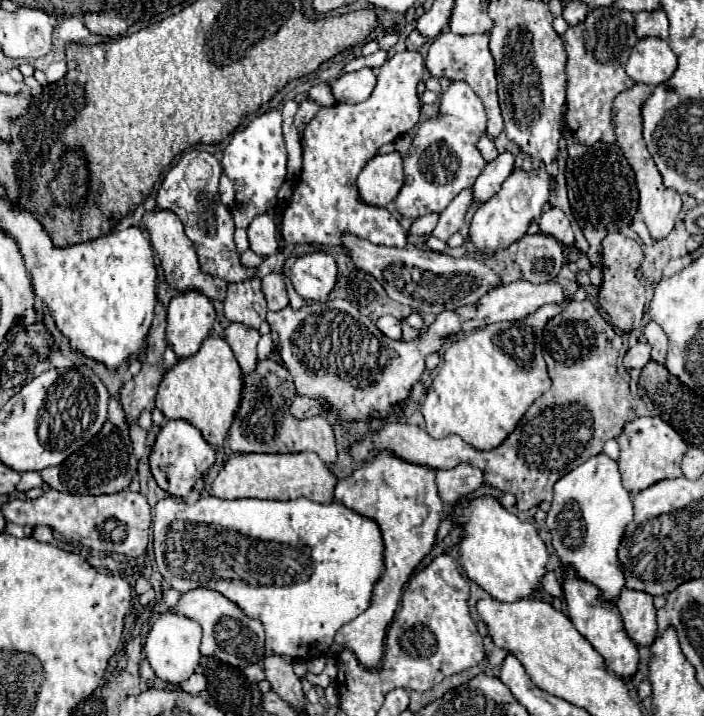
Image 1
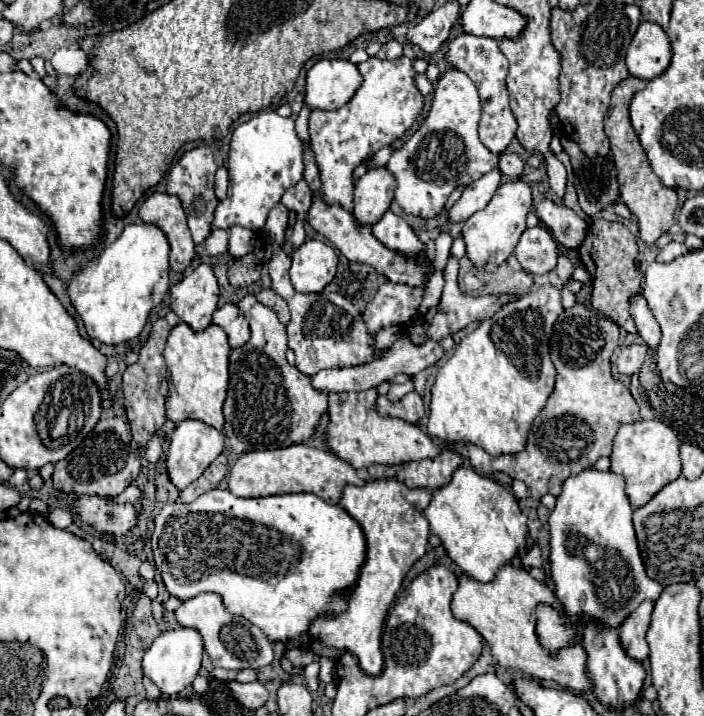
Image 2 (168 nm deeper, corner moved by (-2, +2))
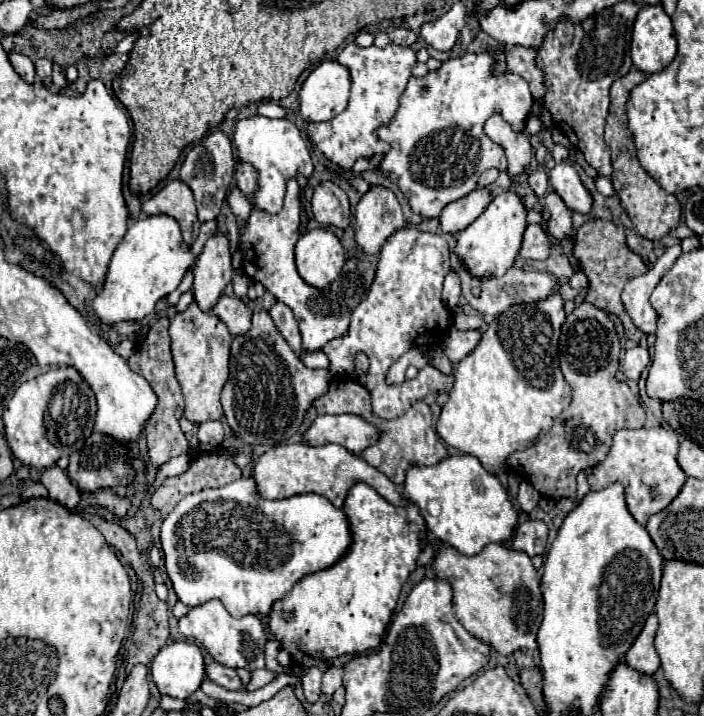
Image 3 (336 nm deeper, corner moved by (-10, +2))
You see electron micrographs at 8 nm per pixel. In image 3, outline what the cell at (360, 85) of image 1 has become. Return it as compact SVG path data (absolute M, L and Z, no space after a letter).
M323 61L303 83L299 111L309 121L329 121L339 115L351 95L351 73L339 61Z

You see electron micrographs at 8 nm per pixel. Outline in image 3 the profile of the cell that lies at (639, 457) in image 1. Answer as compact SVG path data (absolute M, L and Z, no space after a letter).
M651 427L651 429L623 429L615 433L613 447L605 461L601 461L595 473L589 477L591 489L603 489L615 481L625 485L627 507L631 515L645 525L647 519L661 509L665 509L681 491L687 475L677 463L679 435L669 427Z

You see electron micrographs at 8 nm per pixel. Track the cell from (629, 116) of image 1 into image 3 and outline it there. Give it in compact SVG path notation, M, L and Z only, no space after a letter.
M631 69L625 77L617 79L611 85L611 107L609 107L609 117L607 117L607 127L605 127L605 141L611 147L611 161L613 161L613 187L617 197L621 199L623 209L627 211L627 215L631 217L635 231L651 241L661 239L663 235L667 235L671 229L677 227L679 217L681 217L681 203L677 201L677 197L673 193L667 193L661 185L657 185L657 181L641 167L639 159L637 159L637 149L635 149L635 141L633 141L633 133L629 129L629 121L627 121L627 97L631 93L631 89L639 83L643 83L647 79L647 75L639 69Z

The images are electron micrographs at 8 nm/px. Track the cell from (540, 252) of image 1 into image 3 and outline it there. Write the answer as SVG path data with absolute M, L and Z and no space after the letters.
M529 225L523 235L523 245L519 255L523 259L539 259L545 261L551 255L551 241L547 231L541 225Z

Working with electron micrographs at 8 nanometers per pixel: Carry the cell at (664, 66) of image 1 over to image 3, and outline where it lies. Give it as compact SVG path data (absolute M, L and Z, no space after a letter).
M649 5L639 11L633 25L631 59L633 65L651 75L665 69L677 55L677 37L671 17L661 5Z

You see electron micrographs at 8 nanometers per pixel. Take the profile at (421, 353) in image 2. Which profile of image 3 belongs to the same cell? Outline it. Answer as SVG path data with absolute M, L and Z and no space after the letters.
M451 327L447 331L447 337L443 341L443 353L453 361L453 363L459 363L465 355L469 355L477 343L481 339L481 333L479 331L457 331L455 327Z

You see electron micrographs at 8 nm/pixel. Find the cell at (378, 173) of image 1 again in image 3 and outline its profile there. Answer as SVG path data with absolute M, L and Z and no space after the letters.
M371 185L355 207L355 239L365 253L379 253L385 239L403 225L401 205L385 185Z

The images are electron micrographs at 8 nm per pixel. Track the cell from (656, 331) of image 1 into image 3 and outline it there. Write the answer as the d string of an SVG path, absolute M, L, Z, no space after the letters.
M681 245L669 247L645 275L629 279L629 283L623 289L623 295L621 295L623 305L625 305L627 313L631 315L633 323L645 335L655 335L655 329L657 329L657 313L651 307L649 297L651 297L653 289L657 287L657 283L661 281L661 277L665 275L665 271L671 269L671 265L677 261L677 257L681 253L683 253Z

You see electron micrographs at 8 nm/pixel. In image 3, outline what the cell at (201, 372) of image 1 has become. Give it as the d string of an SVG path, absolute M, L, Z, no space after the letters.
M191 303L187 311L177 313L173 317L169 335L175 361L175 375L185 397L185 419L195 425L221 419L223 407L219 395L229 379L229 349L233 339L227 325L219 317L203 313L195 303Z

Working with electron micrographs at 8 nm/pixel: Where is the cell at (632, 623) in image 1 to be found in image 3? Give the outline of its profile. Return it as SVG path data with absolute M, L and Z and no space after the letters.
M651 613L647 617L639 637L631 645L631 649L625 653L625 663L645 675L653 675L659 669L659 655L653 647L655 633L657 633L657 615Z

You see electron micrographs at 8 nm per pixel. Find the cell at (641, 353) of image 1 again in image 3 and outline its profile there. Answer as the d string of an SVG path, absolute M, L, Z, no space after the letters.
M633 347L633 349L627 349L625 353L625 363L623 363L623 373L627 379L633 379L637 381L641 371L649 365L651 357L649 357L649 351L645 347Z

